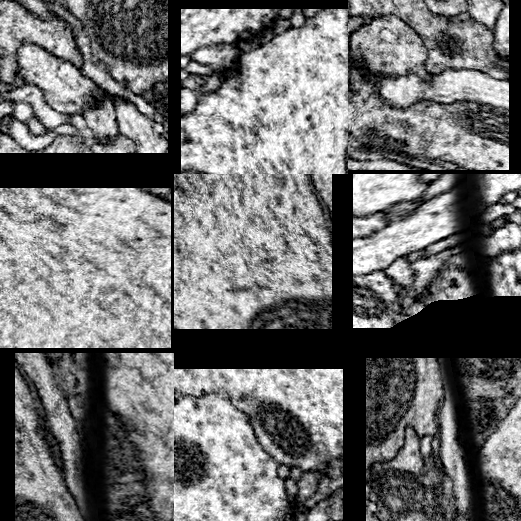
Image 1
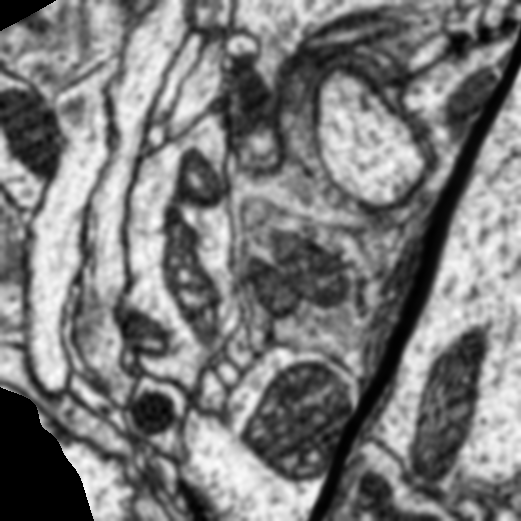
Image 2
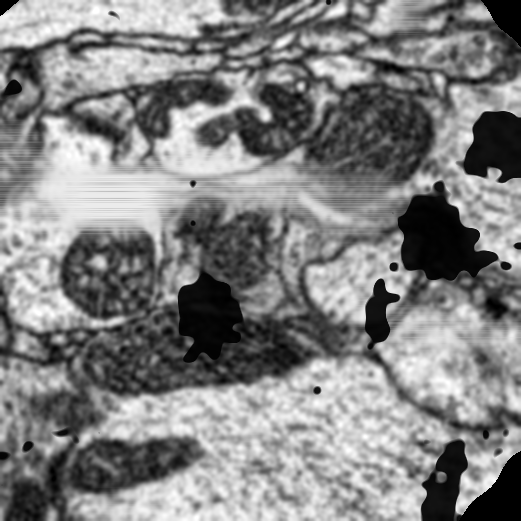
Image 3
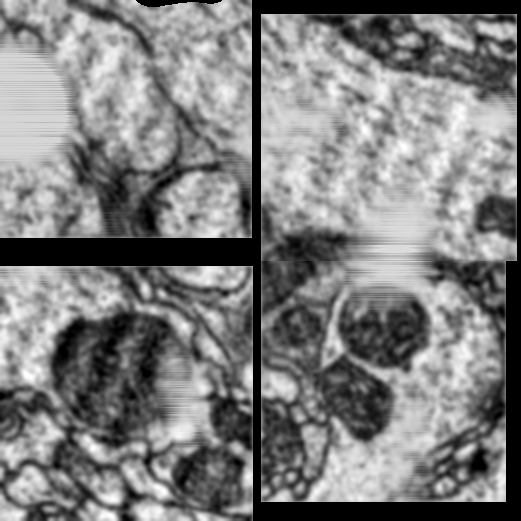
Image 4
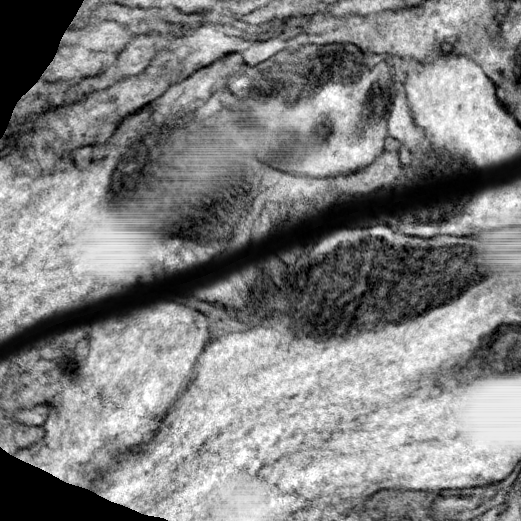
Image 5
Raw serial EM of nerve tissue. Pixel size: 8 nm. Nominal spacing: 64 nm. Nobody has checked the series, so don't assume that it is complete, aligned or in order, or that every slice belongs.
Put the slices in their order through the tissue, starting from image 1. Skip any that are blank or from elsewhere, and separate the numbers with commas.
1, 4, 5, 3, 2

